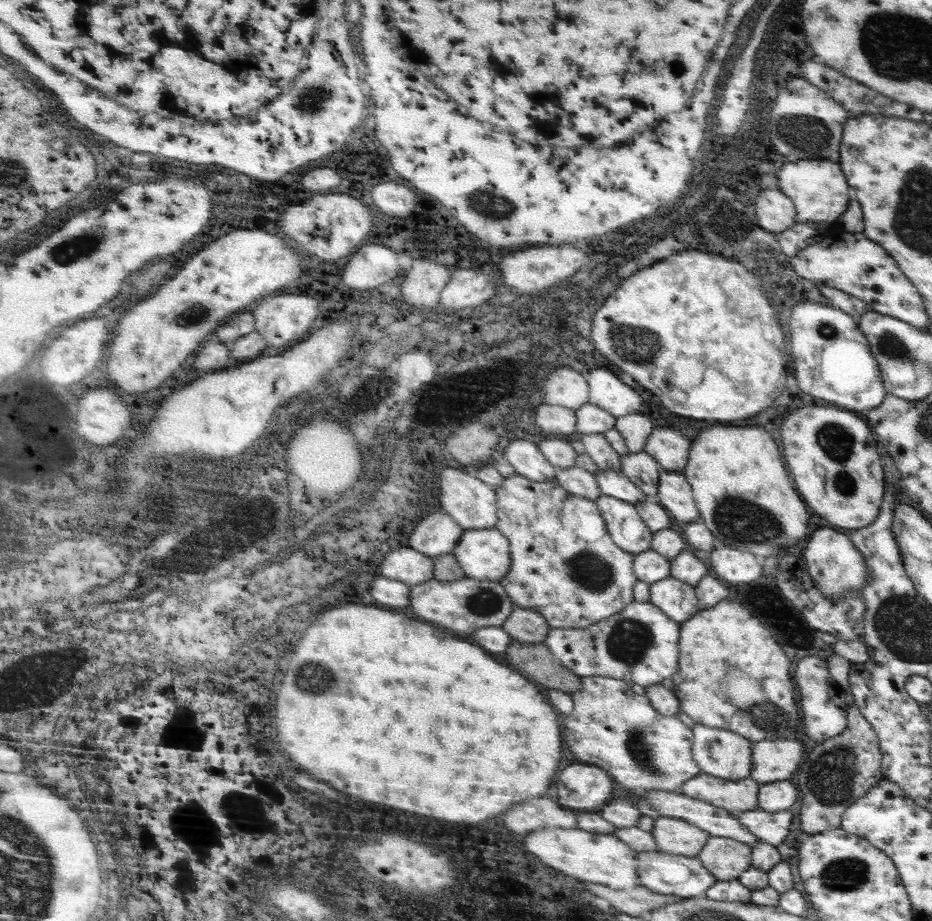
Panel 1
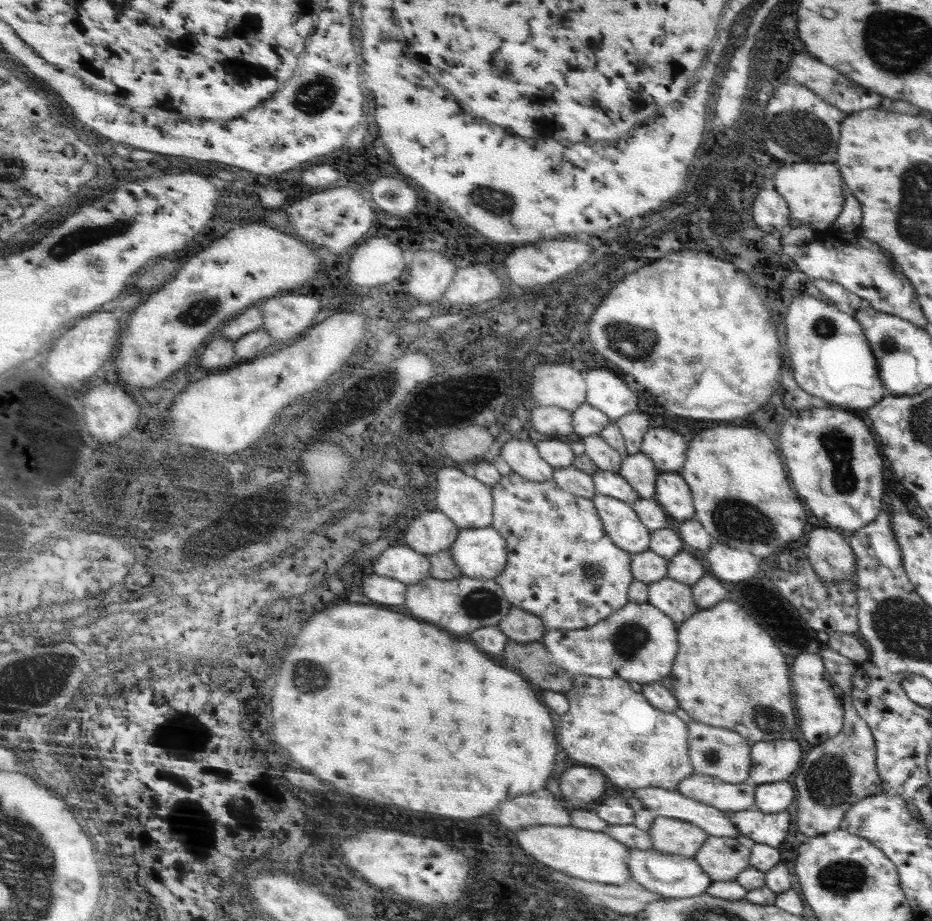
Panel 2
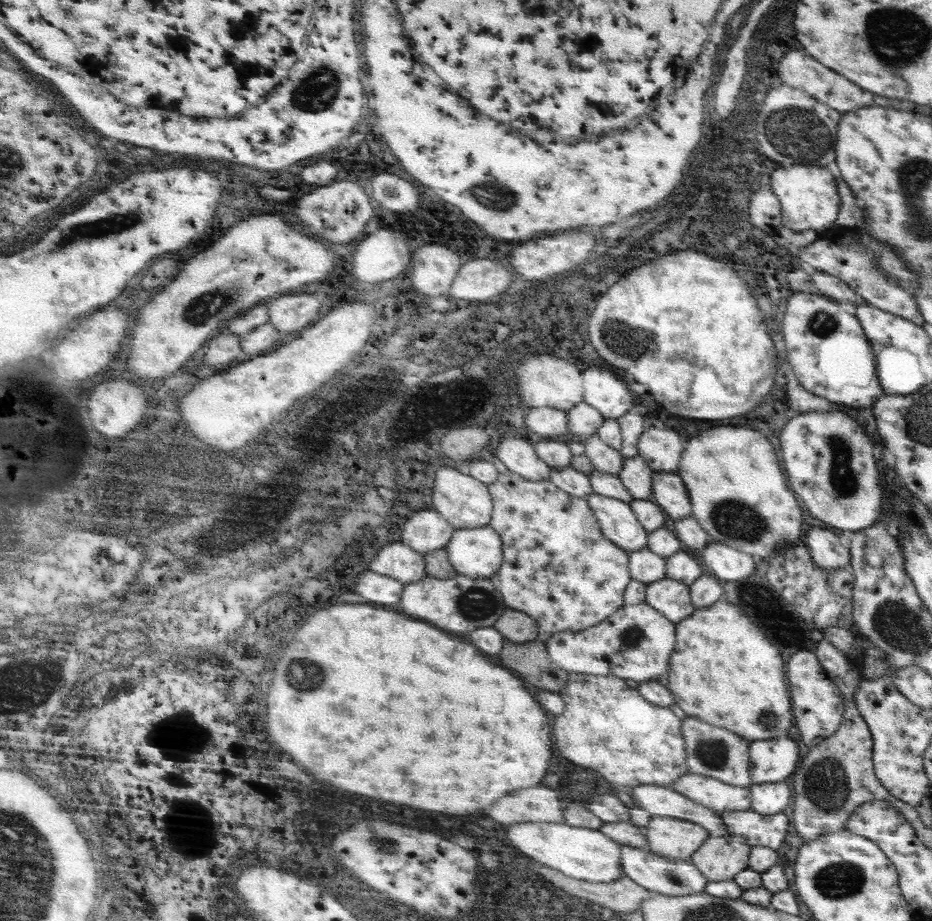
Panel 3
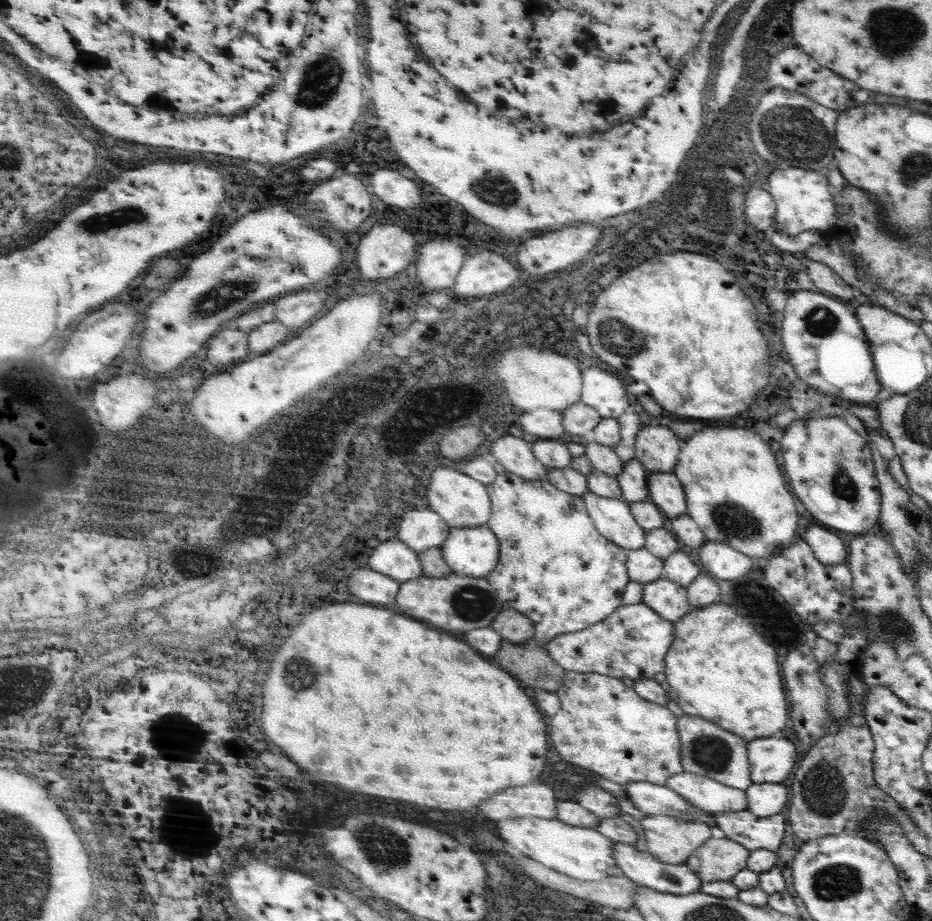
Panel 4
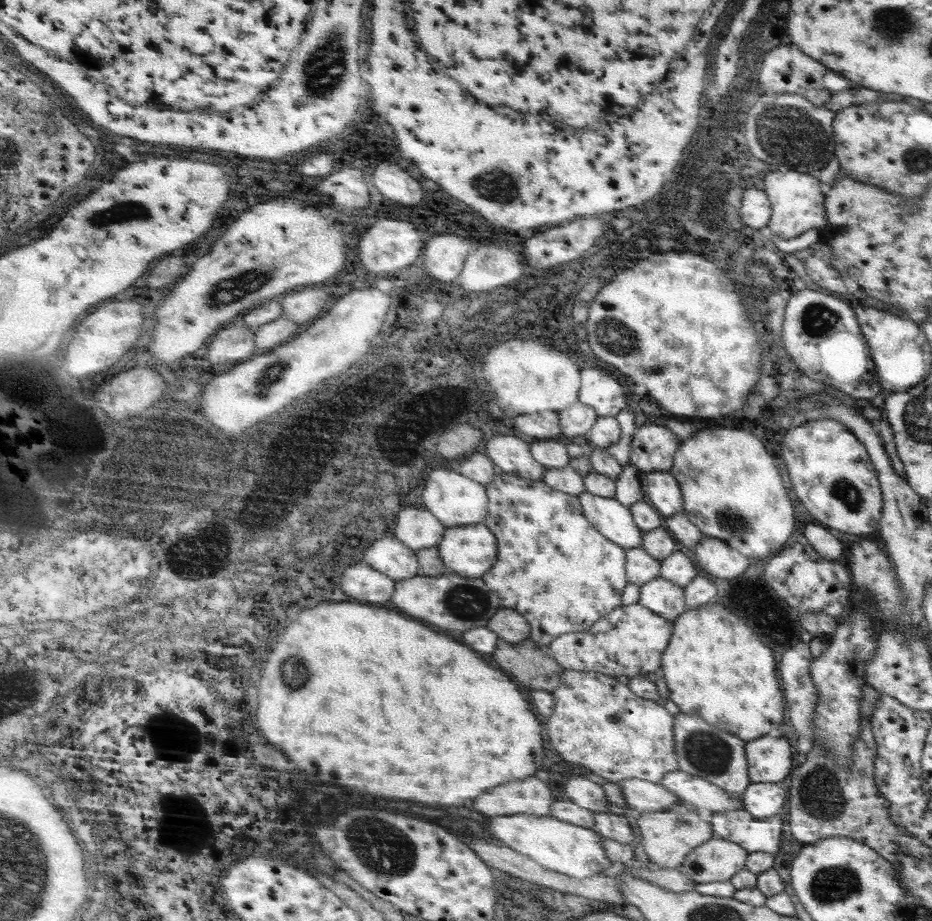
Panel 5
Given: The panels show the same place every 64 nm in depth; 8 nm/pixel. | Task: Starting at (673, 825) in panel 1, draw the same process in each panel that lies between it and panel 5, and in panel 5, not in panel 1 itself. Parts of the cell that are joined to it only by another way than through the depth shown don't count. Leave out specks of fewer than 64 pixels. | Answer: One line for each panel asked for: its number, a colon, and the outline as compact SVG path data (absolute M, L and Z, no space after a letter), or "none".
2: M653 816L649 836L655 852L681 858L693 858L709 838L701 828L681 820L669 820L665 816Z
3: M651 816L649 824L645 826L645 838L649 842L649 852L671 862L687 862L693 852L697 852L697 848L709 838L709 832L699 824L689 824L669 816Z
4: M645 816L641 822L643 836L647 842L647 852L659 860L659 864L679 866L689 854L711 838L711 828L701 822L677 816Z
5: M675 804L667 812L641 812L641 816L637 818L637 828L641 834L641 846L649 862L659 868L679 868L689 852L713 838L711 824L703 822L697 814L697 808L687 804Z

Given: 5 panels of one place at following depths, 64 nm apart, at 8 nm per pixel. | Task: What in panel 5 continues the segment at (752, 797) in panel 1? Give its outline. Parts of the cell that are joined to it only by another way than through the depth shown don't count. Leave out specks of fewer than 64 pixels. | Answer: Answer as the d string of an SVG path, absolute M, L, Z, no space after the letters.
M681 770L667 772L661 778L659 786L663 786L667 792L673 792L673 796L681 800L681 804L687 804L693 808L705 808L713 814L737 810L741 806L741 800L725 794L723 788Z

